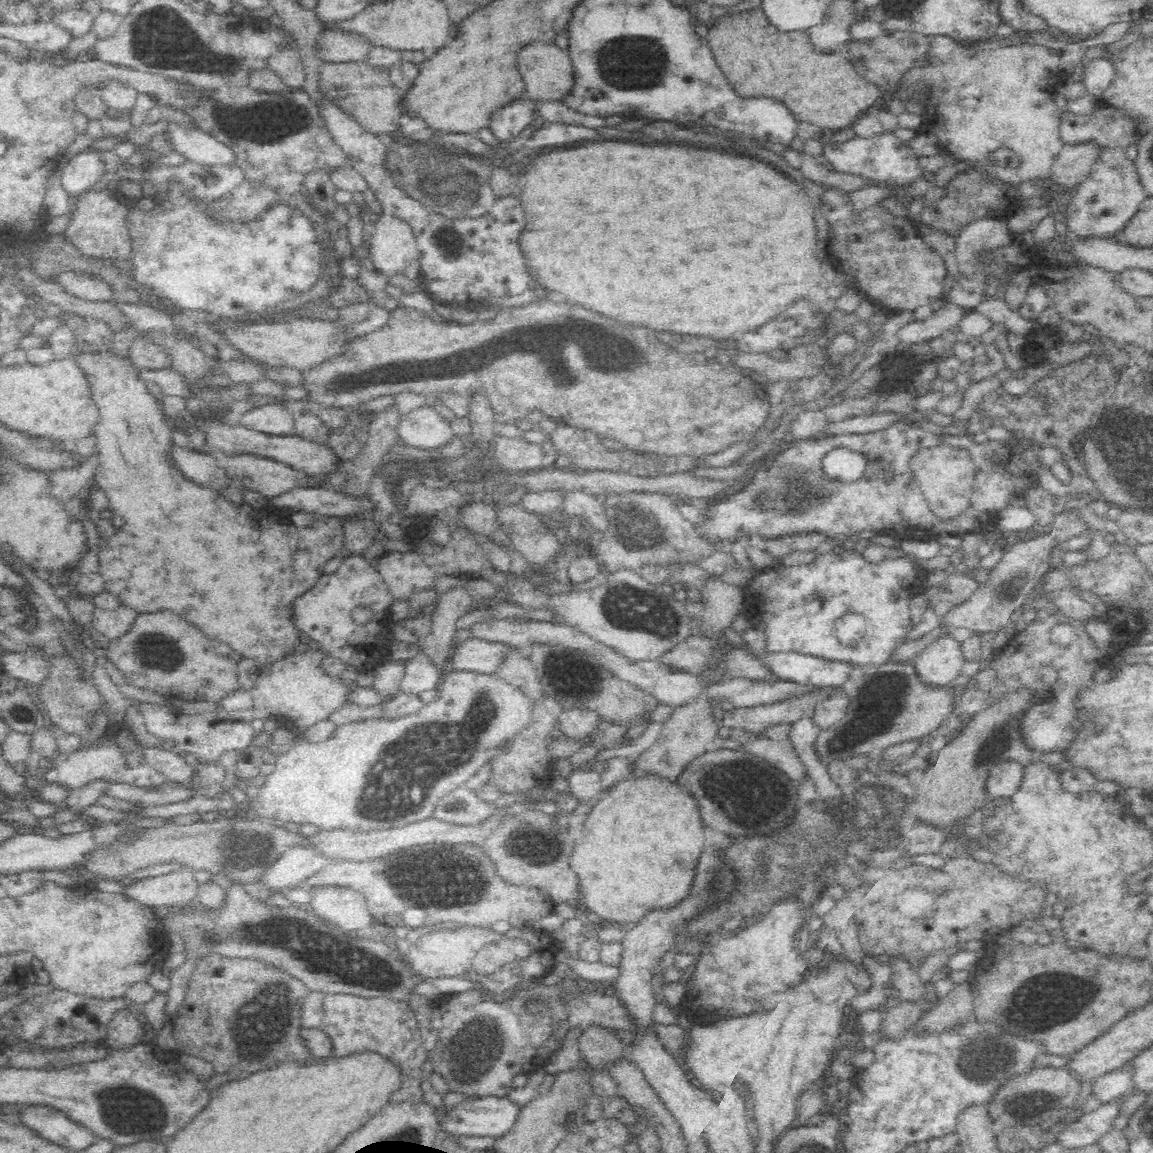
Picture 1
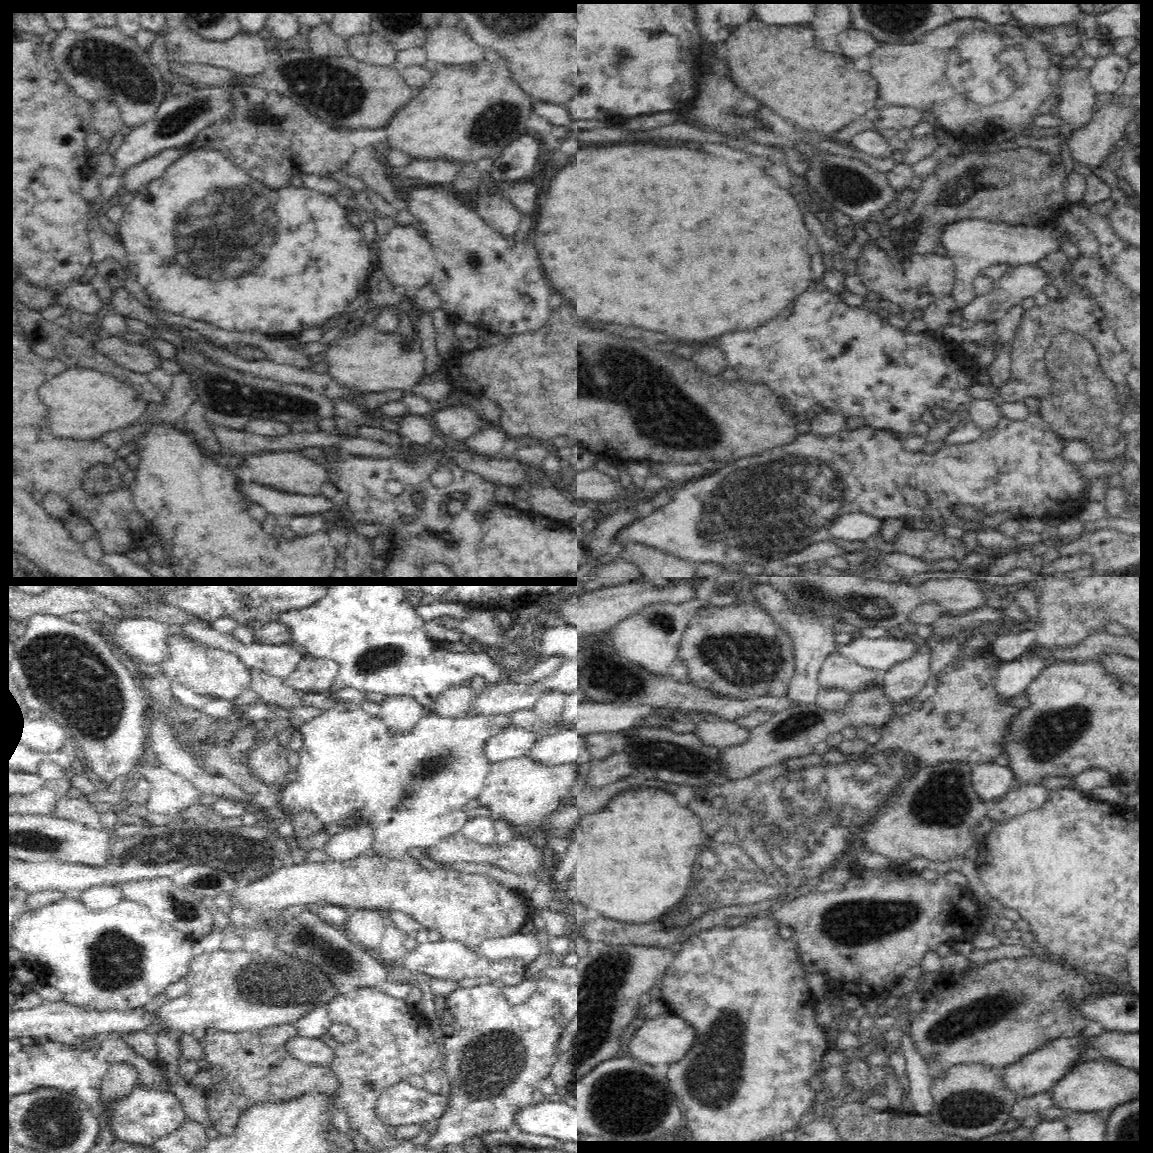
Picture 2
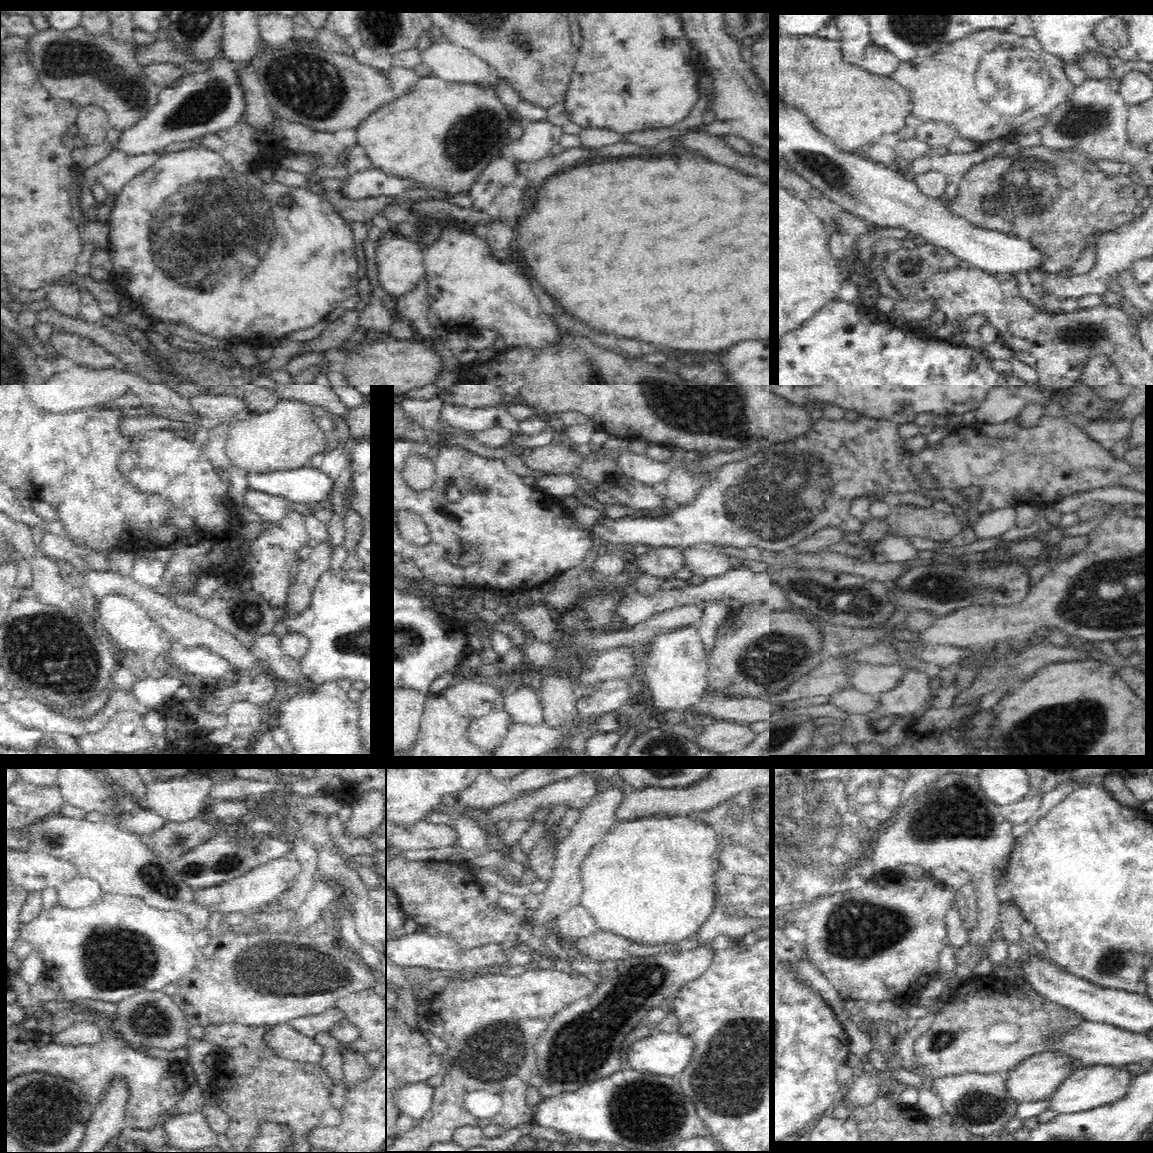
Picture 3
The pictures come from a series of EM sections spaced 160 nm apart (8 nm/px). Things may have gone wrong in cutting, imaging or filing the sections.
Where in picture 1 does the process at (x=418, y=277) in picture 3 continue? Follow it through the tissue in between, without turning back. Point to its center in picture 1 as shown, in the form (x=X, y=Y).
(x=392, y=242)

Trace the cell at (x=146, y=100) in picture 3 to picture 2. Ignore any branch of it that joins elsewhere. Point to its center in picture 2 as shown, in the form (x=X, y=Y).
(x=103, y=63)

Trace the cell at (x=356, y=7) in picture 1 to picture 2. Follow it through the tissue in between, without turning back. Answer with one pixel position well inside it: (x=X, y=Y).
(x=353, y=18)

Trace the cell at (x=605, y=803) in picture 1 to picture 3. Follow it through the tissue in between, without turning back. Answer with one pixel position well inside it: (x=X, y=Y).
(x=650, y=879)

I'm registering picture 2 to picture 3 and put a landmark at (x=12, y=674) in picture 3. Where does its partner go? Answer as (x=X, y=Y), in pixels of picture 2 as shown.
(x=35, y=698)

